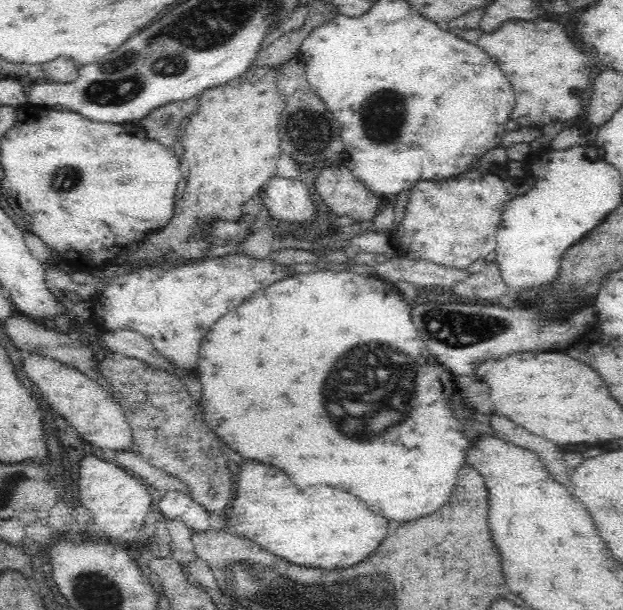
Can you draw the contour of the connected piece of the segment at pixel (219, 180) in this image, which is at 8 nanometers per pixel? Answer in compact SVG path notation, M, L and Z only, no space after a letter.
M256 65L224 85L208 87L199 93L198 107L181 137L190 169L184 199L176 203L174 217L164 231L146 237L148 241L128 256L128 262L156 259L170 251L176 257L168 262L203 260L202 253L215 243L202 240L199 222L237 221L242 217L240 205L257 196L264 183L276 175L281 156L278 121L286 107L286 97L278 91L278 74L279 69L274 66Z

